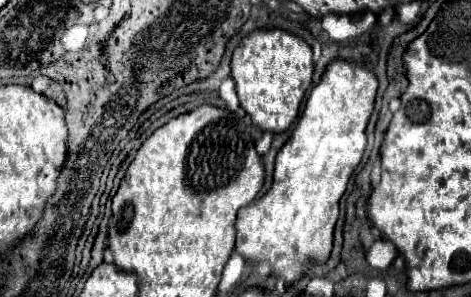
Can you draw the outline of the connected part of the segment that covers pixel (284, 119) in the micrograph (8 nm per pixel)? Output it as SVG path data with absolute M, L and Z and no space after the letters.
M256 30L234 50L232 78L240 106L252 118L252 124L264 132L280 134L290 128L300 112L302 98L312 84L312 48L284 30Z

